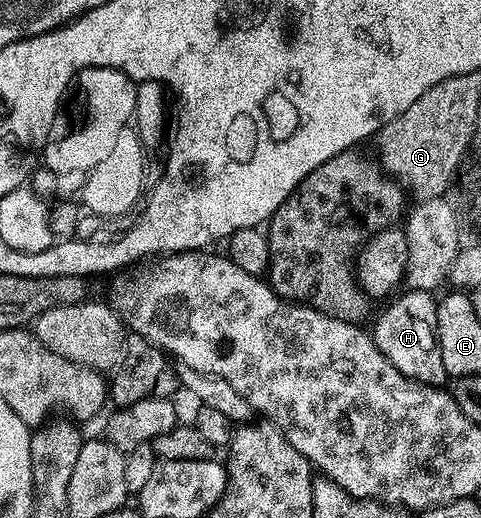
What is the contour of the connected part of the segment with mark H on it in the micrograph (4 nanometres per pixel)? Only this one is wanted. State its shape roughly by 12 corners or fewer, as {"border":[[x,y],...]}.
{"border":[[405,291],[371,336],[403,375],[441,387],[437,301]]}

